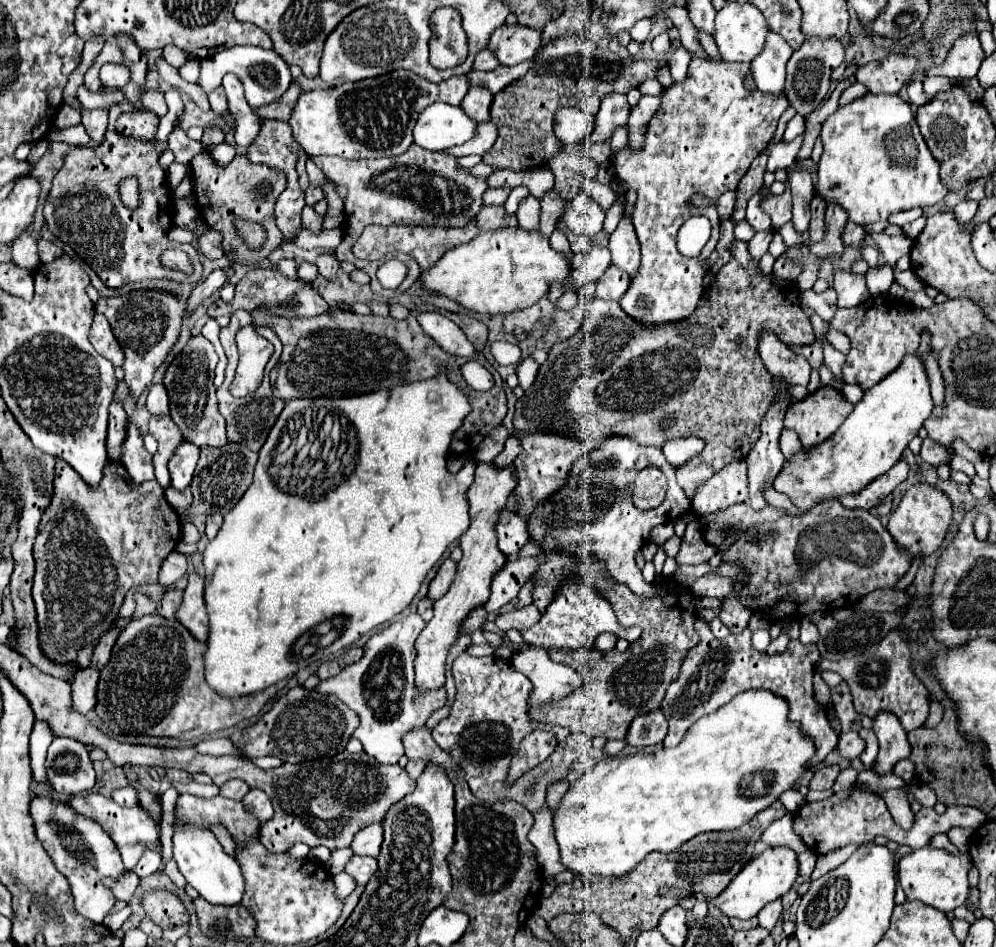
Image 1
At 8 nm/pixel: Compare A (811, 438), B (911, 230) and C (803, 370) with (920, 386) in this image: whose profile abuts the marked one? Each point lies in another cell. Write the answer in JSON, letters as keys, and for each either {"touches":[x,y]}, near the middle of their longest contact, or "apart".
{"A":{"touches":[833,432]},"B":"apart","C":"apart"}

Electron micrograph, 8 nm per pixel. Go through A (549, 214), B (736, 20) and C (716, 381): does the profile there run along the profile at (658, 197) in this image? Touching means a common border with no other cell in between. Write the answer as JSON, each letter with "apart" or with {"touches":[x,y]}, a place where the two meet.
{"A":"apart","B":{"touches":[735,62]},"C":{"touches":[661,324]}}

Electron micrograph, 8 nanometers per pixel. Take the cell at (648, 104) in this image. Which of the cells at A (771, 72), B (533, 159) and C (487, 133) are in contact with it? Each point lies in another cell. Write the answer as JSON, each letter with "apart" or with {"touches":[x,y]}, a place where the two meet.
{"A":"apart","B":{"touches":[628,115]},"C":"apart"}

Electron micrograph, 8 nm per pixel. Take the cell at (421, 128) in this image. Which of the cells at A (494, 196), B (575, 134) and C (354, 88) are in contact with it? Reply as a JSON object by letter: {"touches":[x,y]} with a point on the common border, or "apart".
{"A":"apart","B":"apart","C":{"touches":[426,107]}}

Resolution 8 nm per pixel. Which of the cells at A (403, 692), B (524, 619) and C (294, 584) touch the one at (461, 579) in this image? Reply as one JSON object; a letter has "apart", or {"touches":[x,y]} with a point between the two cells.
{"A":{"touches":[414,667]},"B":"apart","C":{"touches":[468,503]}}

